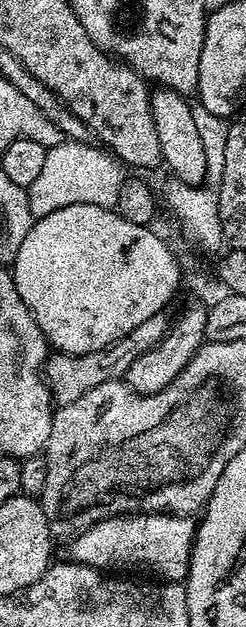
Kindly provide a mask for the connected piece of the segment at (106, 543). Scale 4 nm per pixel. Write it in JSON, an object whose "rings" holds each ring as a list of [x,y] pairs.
{"rings":[[[131,513],[120,517],[108,517],[95,523],[90,529],[78,533],[68,542],[68,556],[78,565],[90,565],[102,571],[125,571],[121,569],[150,569],[165,583],[181,583],[189,574],[189,560],[193,554],[195,521],[180,513]]]}

